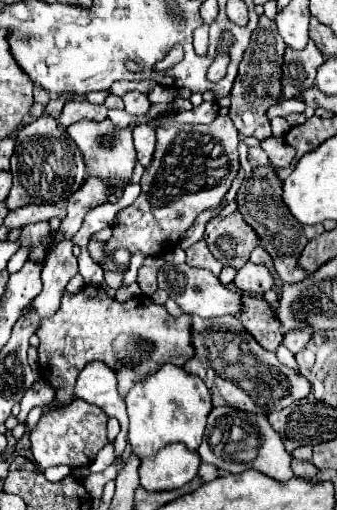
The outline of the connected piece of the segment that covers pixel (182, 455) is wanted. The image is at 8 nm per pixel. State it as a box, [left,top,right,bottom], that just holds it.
[139,443,201,491]

